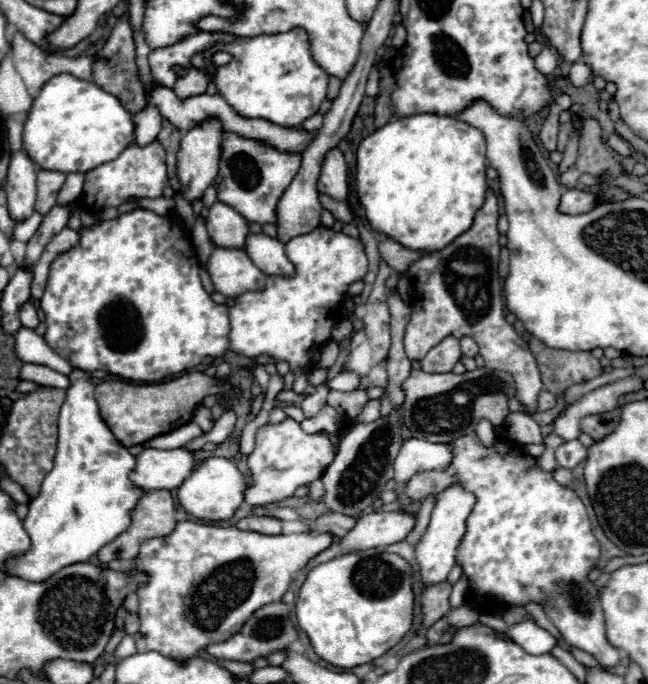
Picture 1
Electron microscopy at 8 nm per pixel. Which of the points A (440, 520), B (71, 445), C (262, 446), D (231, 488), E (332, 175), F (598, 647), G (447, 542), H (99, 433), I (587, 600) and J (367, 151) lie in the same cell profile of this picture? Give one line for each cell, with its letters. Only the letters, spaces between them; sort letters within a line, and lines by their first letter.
A G
B H
C
D
E
F I
J

